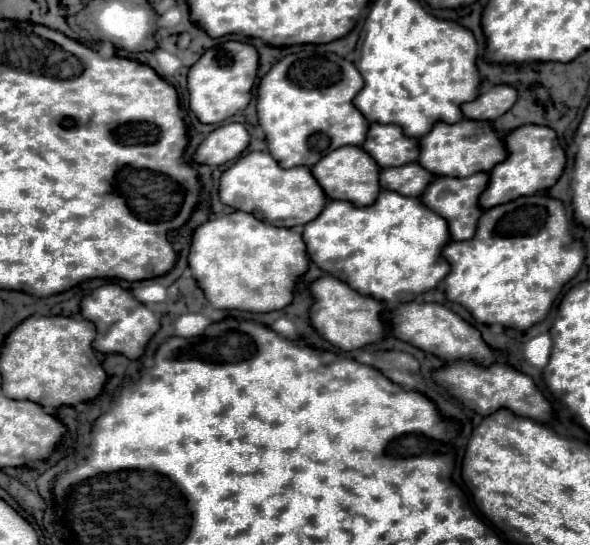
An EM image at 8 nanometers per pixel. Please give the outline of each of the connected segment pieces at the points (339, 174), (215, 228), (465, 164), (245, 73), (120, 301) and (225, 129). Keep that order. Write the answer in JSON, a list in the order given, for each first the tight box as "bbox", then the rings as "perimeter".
[{"bbox":[310,146,380,206],"perimeter":[[[342,146],[342,148],[328,152],[324,158],[320,158],[312,166],[310,172],[320,184],[320,188],[324,190],[326,198],[346,200],[354,206],[370,206],[370,202],[374,202],[374,198],[380,192],[378,166],[374,166],[374,162],[370,162],[370,158],[366,158],[366,154],[358,150],[358,146]]]},{"bbox":[188,212,308,312],"perimeter":[[[232,212],[192,230],[188,268],[214,308],[272,312],[292,302],[294,282],[306,272],[308,258],[298,232],[262,224],[246,212]]]},{"bbox":[416,120,506,178],"perimeter":[[[460,120],[456,124],[436,122],[432,130],[418,140],[418,146],[420,156],[416,162],[434,176],[464,178],[476,172],[490,172],[498,162],[506,158],[502,138],[496,136],[490,122],[466,122],[466,120]]]},{"bbox":[188,42,258,124],"perimeter":[[[224,42],[208,48],[200,60],[188,70],[188,98],[190,110],[202,124],[218,124],[238,112],[250,102],[250,92],[256,82],[258,54],[254,46],[242,42]]]},{"bbox":[80,284,160,360],"perimeter":[[[102,284],[100,288],[96,288],[92,294],[84,296],[80,300],[80,314],[94,322],[98,336],[92,342],[94,350],[98,350],[100,354],[110,354],[110,352],[120,352],[130,360],[136,360],[142,356],[144,346],[148,344],[148,340],[156,334],[156,330],[160,328],[160,320],[154,312],[150,312],[142,302],[138,302],[128,290],[120,288],[118,284]]]},{"bbox":[192,122,250,166],"perimeter":[[[238,122],[224,124],[224,126],[218,126],[216,130],[212,130],[200,142],[200,146],[194,150],[192,158],[200,164],[220,166],[220,164],[234,160],[248,146],[248,142],[250,142],[250,134],[244,124],[238,124]]]}]

